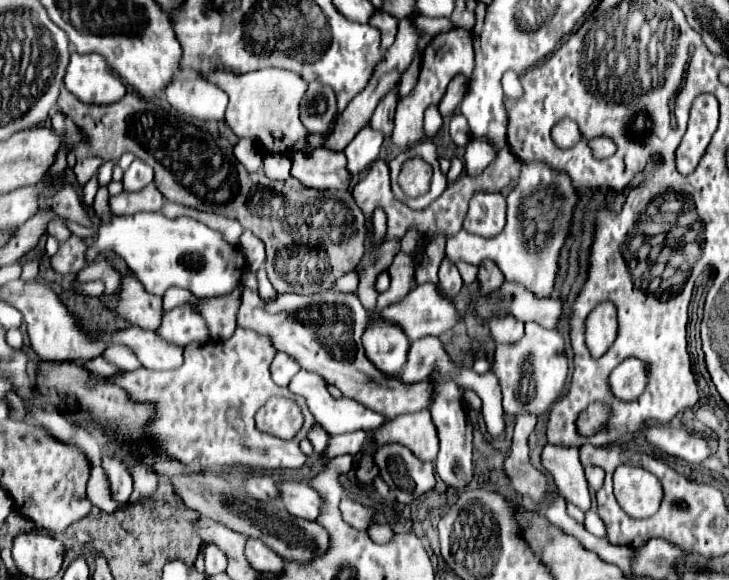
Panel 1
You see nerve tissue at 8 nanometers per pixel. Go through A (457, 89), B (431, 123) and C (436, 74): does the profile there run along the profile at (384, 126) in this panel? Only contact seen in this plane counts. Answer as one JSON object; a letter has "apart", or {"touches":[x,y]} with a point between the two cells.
{"A":"apart","B":"apart","C":{"touches":[393,118]}}

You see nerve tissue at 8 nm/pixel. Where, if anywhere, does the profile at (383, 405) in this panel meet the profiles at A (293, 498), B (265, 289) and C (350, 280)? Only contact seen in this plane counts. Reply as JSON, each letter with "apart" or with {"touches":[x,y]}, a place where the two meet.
{"A":"apart","B":{"touches":[264,300]},"C":{"touches":[342,291]}}

